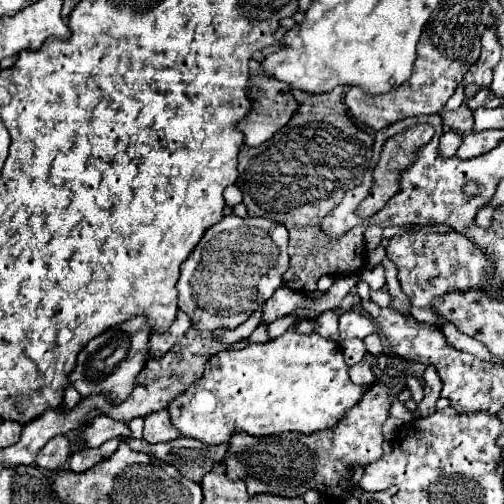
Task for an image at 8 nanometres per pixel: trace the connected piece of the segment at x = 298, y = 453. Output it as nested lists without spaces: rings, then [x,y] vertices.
[[[371,386],[361,402],[353,406],[347,416],[333,430],[321,430],[309,436],[297,432],[279,436],[249,436],[235,432],[229,440],[229,450],[223,460],[225,474],[231,480],[243,480],[249,496],[273,494],[273,496],[303,496],[307,490],[317,490],[331,502],[347,500],[349,496],[359,498],[361,490],[351,484],[351,470],[365,466],[383,456],[381,424],[389,416],[389,394],[387,386]]]

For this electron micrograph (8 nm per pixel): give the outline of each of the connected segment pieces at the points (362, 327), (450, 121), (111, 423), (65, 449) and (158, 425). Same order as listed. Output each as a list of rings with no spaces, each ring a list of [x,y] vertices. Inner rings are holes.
[[[343,312],[339,316],[339,338],[365,338],[375,332],[375,324],[359,312]]]
[[[465,102],[455,112],[443,112],[441,118],[449,128],[453,128],[457,132],[471,132],[473,130],[473,111],[467,107]]]
[[[105,414],[97,416],[83,432],[83,440],[89,448],[99,448],[103,442],[107,442],[109,438],[115,438],[115,436],[121,436],[121,438],[129,438],[131,436],[131,430],[125,422],[119,422],[119,420],[113,420]]]
[[[55,436],[41,448],[35,464],[47,470],[57,470],[69,460],[69,454],[71,454],[69,440],[65,436]]]
[[[157,410],[149,416],[145,416],[145,428],[143,428],[143,438],[149,444],[157,444],[157,442],[173,442],[175,438],[179,438],[181,434],[175,430],[169,412],[167,410]]]

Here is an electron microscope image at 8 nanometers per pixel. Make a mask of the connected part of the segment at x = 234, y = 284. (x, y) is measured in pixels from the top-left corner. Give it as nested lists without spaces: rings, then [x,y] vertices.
[[[223,216],[221,222],[205,230],[181,266],[181,278],[177,282],[179,310],[191,318],[197,330],[237,328],[281,286],[281,278],[289,268],[287,244],[289,234],[283,224],[251,216]]]

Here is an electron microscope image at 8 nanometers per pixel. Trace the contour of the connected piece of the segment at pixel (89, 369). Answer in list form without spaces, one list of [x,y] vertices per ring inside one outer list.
[[[133,318],[113,330],[107,330],[105,334],[93,338],[79,354],[77,366],[69,376],[71,386],[81,394],[81,398],[103,394],[111,402],[125,400],[129,396],[127,392],[133,390],[137,374],[145,366],[147,344],[149,344],[149,328],[145,318]]]

